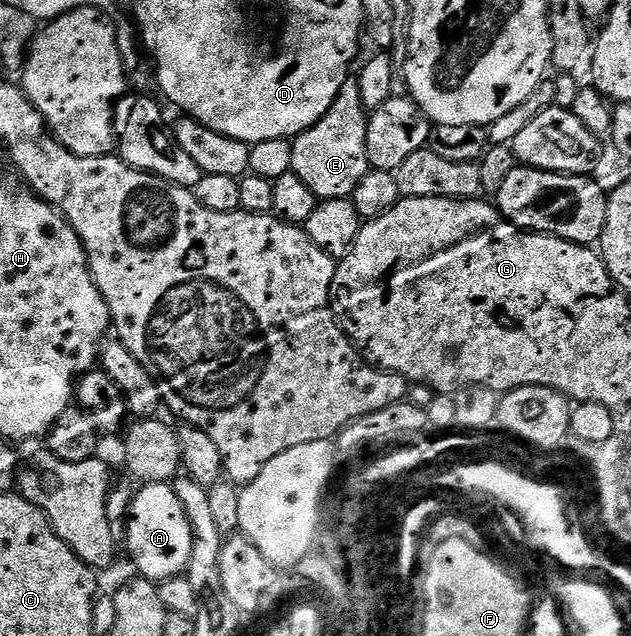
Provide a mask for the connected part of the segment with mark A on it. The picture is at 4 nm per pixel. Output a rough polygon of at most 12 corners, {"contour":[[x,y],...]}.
{"contour":[[141,484],[126,547],[153,583],[187,570],[192,528],[171,484]]}

